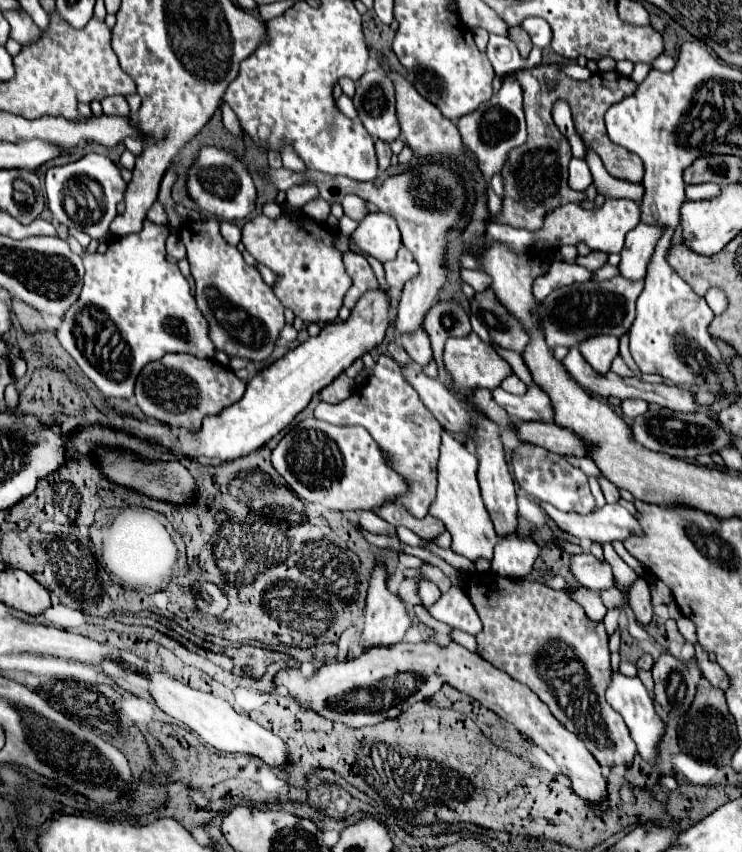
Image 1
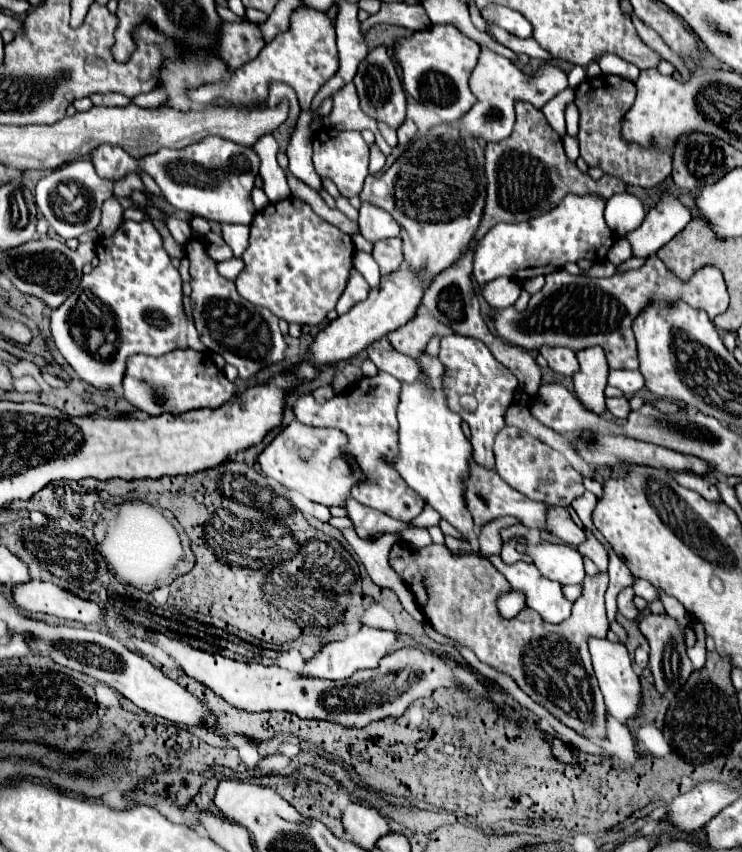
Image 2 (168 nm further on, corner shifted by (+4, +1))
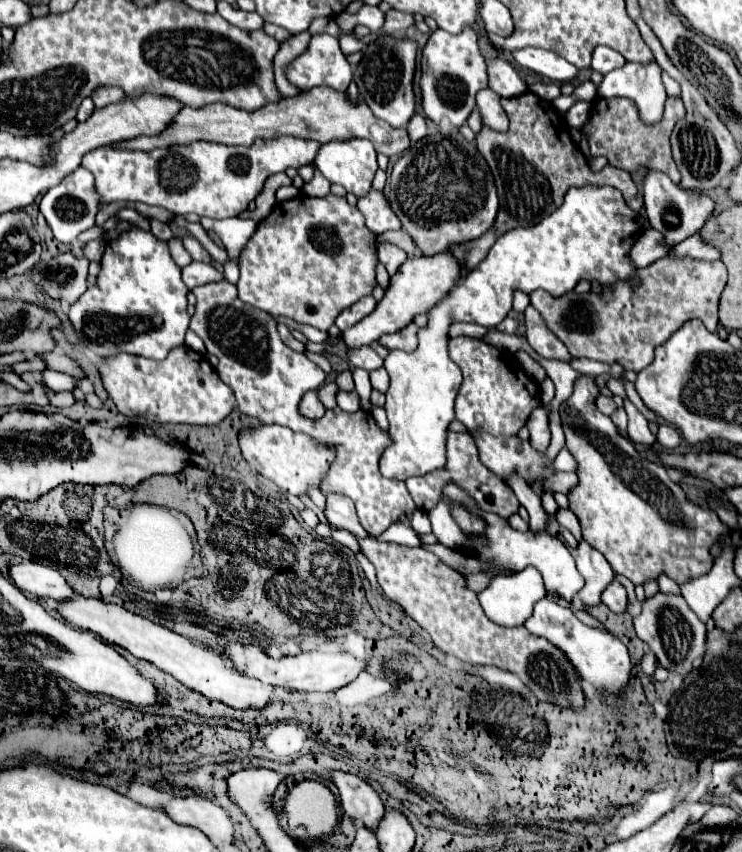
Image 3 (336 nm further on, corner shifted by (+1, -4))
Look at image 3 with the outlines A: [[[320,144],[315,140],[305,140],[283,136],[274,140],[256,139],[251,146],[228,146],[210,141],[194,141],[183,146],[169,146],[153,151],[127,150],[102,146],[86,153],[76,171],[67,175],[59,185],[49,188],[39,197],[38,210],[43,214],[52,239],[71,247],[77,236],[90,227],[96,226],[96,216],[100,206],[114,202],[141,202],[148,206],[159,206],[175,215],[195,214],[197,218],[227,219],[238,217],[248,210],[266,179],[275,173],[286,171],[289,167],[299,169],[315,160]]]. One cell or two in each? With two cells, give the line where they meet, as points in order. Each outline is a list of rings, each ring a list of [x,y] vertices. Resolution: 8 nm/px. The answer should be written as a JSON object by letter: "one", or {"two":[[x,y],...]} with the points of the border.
{"A":{"two":[[81,166],[93,175],[94,187],[101,204]]}}

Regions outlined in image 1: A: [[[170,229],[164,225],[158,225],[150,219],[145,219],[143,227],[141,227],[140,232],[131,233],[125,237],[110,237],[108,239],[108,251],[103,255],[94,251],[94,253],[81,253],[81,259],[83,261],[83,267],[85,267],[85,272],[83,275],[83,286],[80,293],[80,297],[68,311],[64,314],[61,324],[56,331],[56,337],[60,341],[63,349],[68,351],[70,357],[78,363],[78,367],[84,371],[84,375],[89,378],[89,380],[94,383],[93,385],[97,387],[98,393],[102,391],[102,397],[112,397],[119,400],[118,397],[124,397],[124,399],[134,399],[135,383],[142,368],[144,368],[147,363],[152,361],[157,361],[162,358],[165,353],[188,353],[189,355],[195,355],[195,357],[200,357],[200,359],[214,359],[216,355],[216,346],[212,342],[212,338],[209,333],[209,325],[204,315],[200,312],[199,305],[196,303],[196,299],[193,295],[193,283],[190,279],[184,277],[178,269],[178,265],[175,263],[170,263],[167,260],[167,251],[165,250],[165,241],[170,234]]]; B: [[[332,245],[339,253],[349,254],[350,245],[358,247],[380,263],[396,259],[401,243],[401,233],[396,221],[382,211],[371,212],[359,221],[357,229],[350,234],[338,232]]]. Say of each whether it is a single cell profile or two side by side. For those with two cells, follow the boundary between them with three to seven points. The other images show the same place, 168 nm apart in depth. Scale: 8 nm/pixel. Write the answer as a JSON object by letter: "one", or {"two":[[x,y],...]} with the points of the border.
{"A":"one","B":"one"}

